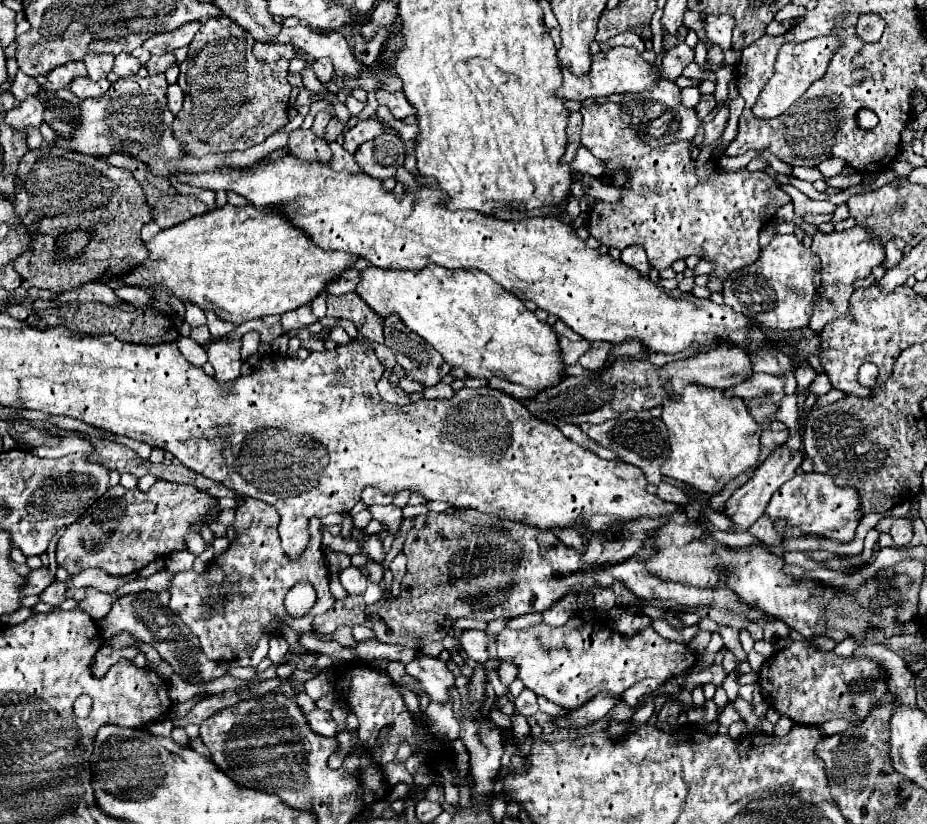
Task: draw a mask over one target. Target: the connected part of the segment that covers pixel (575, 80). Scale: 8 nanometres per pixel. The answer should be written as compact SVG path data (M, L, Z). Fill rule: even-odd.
M615 46L607 52L591 54L591 68L583 76L575 76L569 72L569 68L563 68L563 84L557 90L559 98L565 100L577 100L583 102L587 98L601 98L601 96L611 96L611 94L623 94L623 92L645 92L655 86L659 70L651 74L653 64L643 62L639 52L635 48L625 48L625 46Z

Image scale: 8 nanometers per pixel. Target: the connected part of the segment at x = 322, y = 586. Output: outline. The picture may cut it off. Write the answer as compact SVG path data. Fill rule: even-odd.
M245 498L245 504L237 508L237 518L231 526L235 528L237 538L231 540L229 548L221 556L215 558L209 574L179 572L169 582L169 608L199 636L205 656L217 662L231 662L247 646L255 646L263 634L279 632L275 626L277 618L297 632L311 632L313 618L335 604L335 598L329 592L329 568L321 552L319 518L309 520L309 542L297 560L283 554L277 534L279 514L271 504L257 498ZM299 582L309 582L317 590L317 602L303 618L291 618L283 600ZM209 598L217 602L211 608L205 606Z

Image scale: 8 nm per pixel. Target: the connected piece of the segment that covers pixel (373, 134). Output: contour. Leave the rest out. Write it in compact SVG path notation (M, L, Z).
M367 118L357 122L353 128L347 130L345 140L343 140L343 148L351 154L357 152L357 148L367 142L367 140L375 140L379 134L385 132L385 126L377 120L377 118Z

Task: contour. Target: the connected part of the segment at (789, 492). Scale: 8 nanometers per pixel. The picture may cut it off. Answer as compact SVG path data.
M795 474L793 480L785 482L769 500L769 506L765 514L769 516L771 522L775 520L785 520L789 528L801 528L805 536L811 538L829 538L837 542L851 542L855 538L855 530L863 518L859 512L861 500L859 500L859 490L847 486L839 488L831 476L827 474Z

